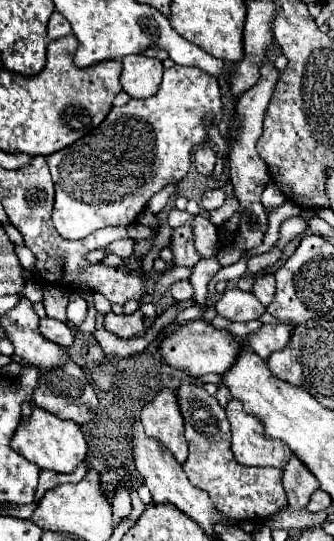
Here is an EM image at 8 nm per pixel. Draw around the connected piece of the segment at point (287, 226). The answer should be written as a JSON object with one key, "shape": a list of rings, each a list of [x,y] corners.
{"shape":[[[300,216],[288,218],[284,220],[284,224],[280,226],[280,240],[278,240],[278,248],[284,248],[292,238],[296,238],[298,234],[302,234],[306,230],[306,222]]]}

